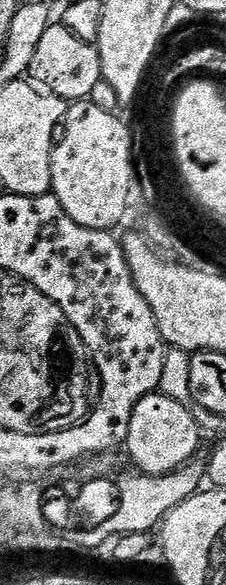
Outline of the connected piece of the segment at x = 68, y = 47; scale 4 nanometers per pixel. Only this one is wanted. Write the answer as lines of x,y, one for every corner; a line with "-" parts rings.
53,22
48,25
46,34
42,34
42,42
38,42
38,50
34,53
34,62
30,62
28,76
43,91
50,92
54,96
61,96
64,100
75,102
77,100
89,99
94,86
101,82
104,74
104,66
100,58
100,49
96,44
82,42
82,38
70,34
62,22

